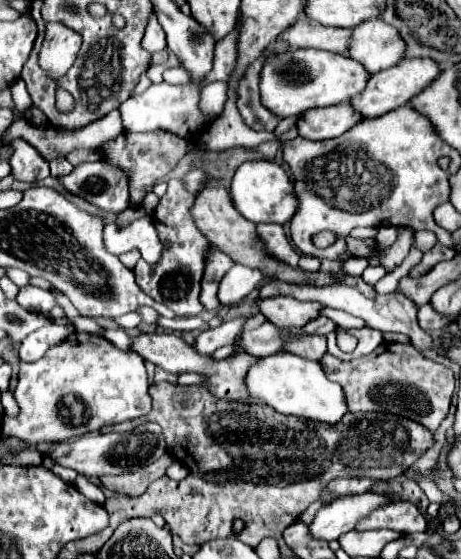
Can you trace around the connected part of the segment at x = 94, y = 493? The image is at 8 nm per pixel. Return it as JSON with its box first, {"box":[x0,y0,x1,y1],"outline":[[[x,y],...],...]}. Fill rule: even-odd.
{"box":[74,475,104,505],"outline":[[[78,475],[76,481],[74,481],[74,485],[76,485],[76,489],[78,489],[82,495],[86,495],[90,501],[94,501],[94,503],[98,503],[98,505],[104,503],[104,493],[102,493],[102,489],[100,489],[94,481]]]}

